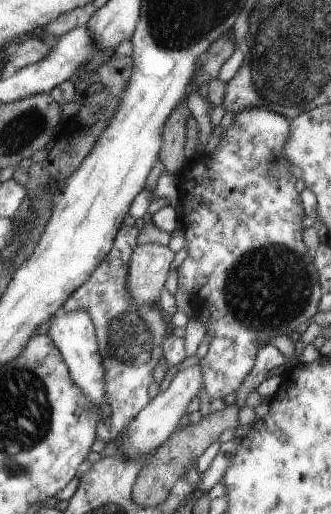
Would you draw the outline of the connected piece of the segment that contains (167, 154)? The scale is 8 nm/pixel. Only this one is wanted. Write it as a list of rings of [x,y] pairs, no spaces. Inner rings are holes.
[[[185,104],[175,106],[162,128],[162,146],[158,152],[158,161],[172,176],[175,176],[184,164],[185,120],[189,116],[190,112]]]

